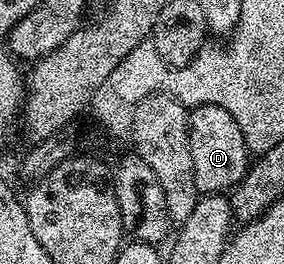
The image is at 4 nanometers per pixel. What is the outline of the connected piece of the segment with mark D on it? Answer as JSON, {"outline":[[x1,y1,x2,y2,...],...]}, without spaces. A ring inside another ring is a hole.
{"outline":[[196,106,190,111,189,144,193,156,193,180,197,180,200,195,230,192,247,174,249,151,237,120,220,106]]}

